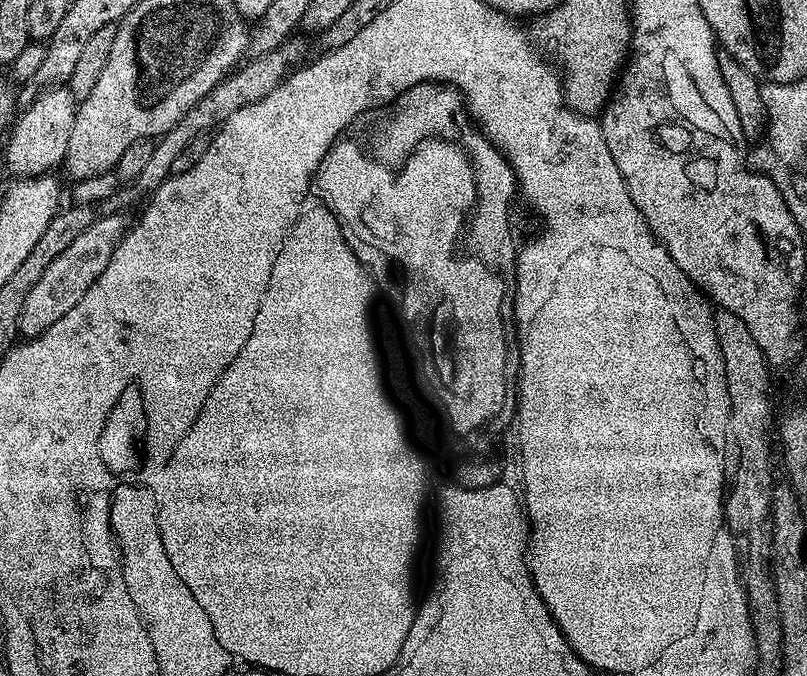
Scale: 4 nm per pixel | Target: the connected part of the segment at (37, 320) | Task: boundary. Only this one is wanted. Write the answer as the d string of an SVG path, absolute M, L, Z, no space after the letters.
M120 214L97 215L96 221L93 224L92 221L85 223L82 234L78 234L78 238L74 238L74 242L70 242L70 246L66 246L66 250L62 250L62 254L50 262L46 274L34 282L34 290L26 294L26 302L22 304L19 331L25 337L41 336L47 328L54 326L54 322L58 322L58 318L70 314L70 310L82 302L86 290L90 290L90 286L94 286L94 282L104 273L116 252L117 244L125 235L122 217Z

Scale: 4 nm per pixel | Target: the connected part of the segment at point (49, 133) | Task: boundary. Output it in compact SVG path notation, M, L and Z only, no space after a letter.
M68 86L45 88L40 95L15 117L7 133L8 149L4 156L8 159L9 173L17 177L42 176L59 169L70 146L70 130L74 130L74 118L78 101Z

